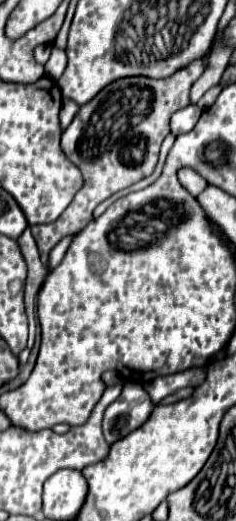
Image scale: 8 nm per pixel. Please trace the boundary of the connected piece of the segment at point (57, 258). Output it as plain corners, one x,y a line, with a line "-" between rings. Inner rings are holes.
64,237
64,241
60,241
52,251
50,251
50,259
48,259
48,271
52,271
54,267
58,267
58,263
62,261
68,245
70,245
70,239
72,237

